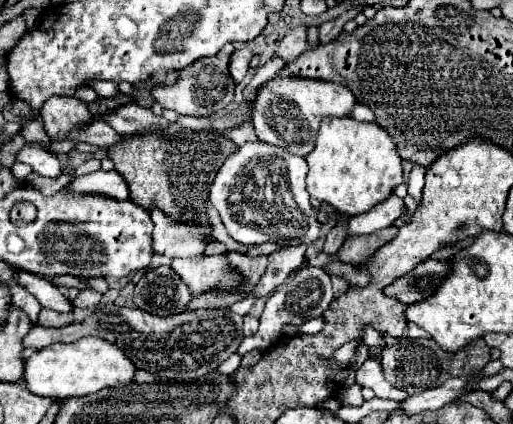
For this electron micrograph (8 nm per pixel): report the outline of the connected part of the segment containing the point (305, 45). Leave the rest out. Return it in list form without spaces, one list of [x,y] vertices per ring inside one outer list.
[[[295,26],[291,28],[285,38],[281,38],[277,42],[277,52],[275,52],[275,58],[283,58],[285,60],[285,66],[289,66],[291,62],[295,62],[303,52],[307,52],[311,46],[309,46],[309,40],[307,40],[307,26]]]

